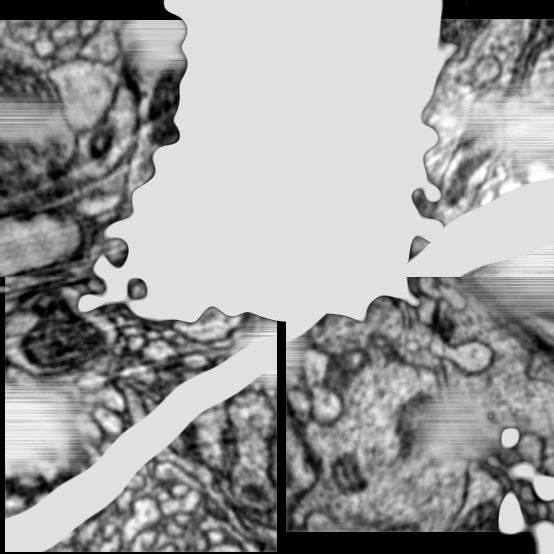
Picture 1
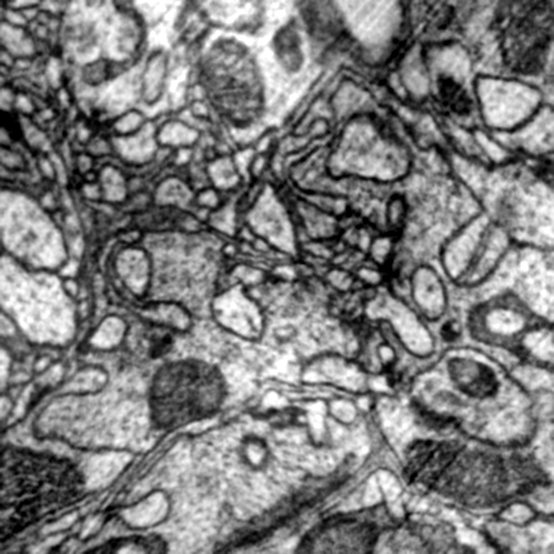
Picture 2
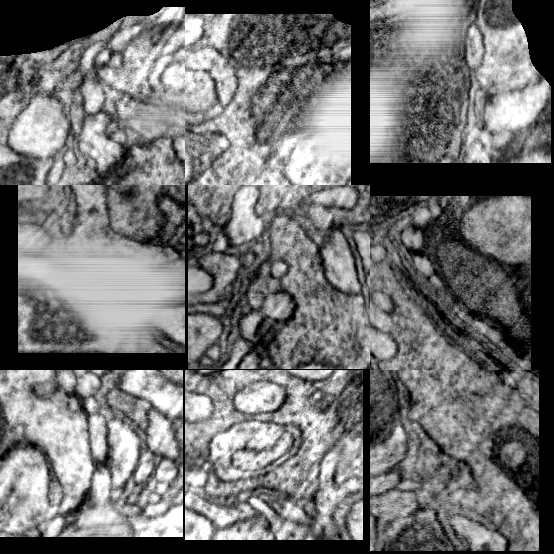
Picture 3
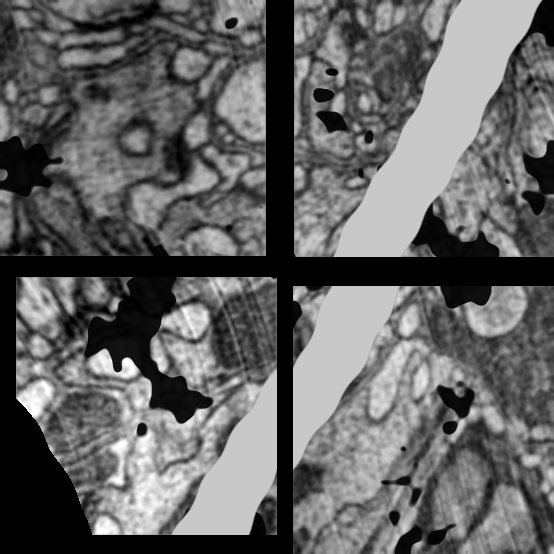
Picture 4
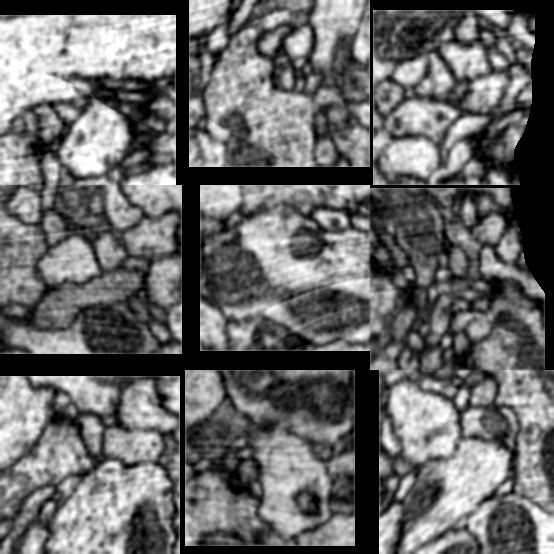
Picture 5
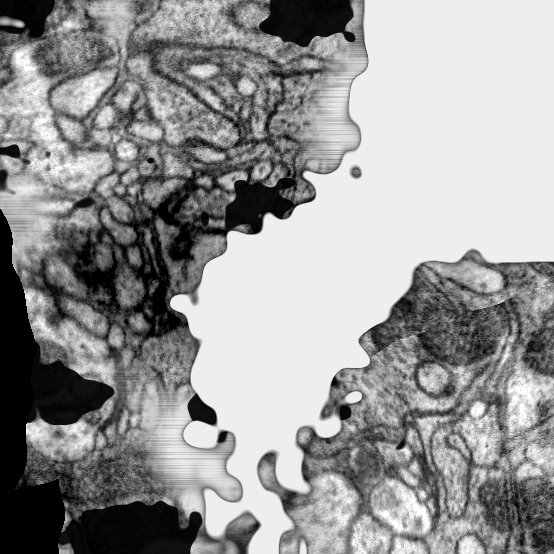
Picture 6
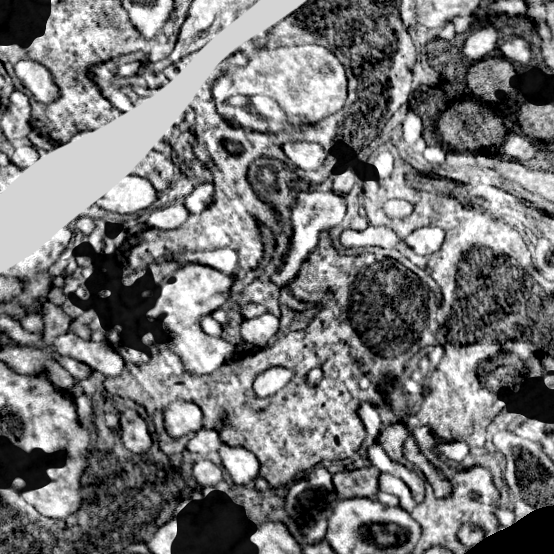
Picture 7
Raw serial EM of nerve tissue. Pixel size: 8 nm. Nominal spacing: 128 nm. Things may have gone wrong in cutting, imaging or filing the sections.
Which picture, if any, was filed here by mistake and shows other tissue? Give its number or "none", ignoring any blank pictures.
5

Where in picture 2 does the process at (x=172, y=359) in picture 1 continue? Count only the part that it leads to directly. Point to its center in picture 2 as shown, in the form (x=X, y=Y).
(x=223, y=177)

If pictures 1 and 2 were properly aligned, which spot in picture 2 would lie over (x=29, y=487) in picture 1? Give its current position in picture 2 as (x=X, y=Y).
(x=66, y=51)

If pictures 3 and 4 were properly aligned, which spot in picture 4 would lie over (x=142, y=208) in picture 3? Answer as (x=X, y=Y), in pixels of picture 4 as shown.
(x=377, y=56)

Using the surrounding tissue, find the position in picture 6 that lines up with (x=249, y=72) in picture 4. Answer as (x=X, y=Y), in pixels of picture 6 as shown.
(x=180, y=269)

